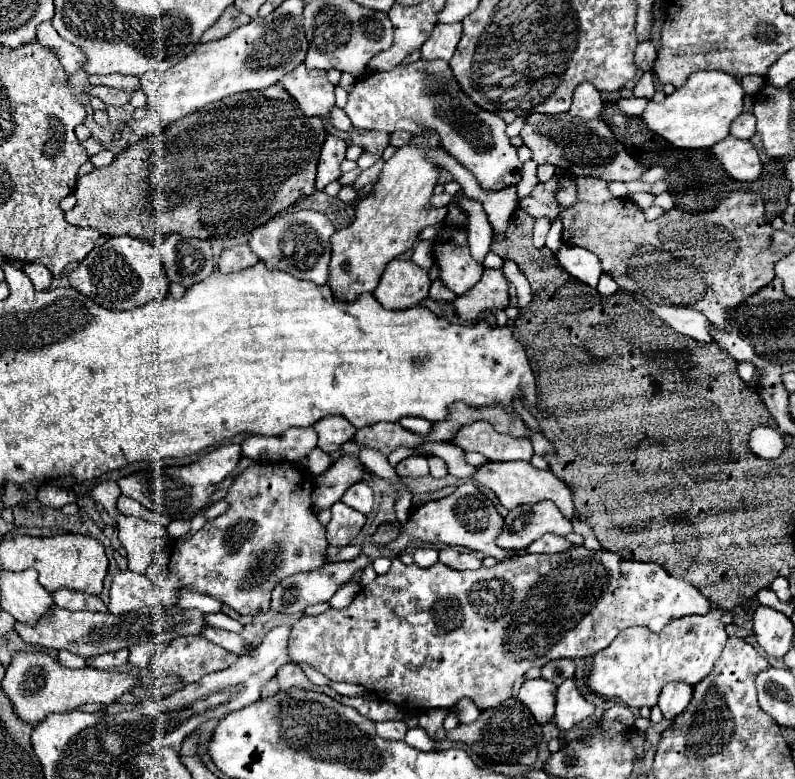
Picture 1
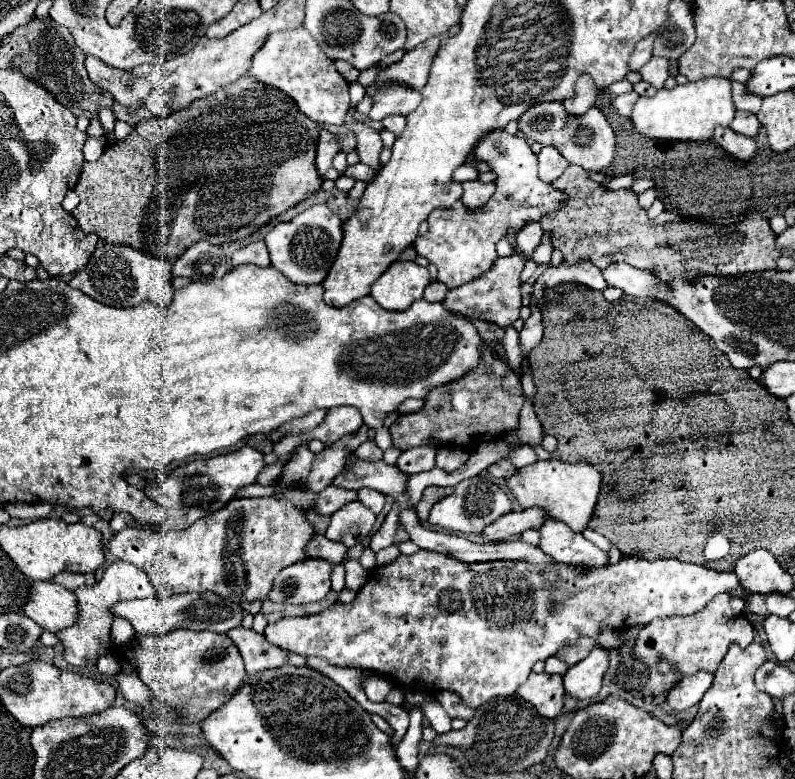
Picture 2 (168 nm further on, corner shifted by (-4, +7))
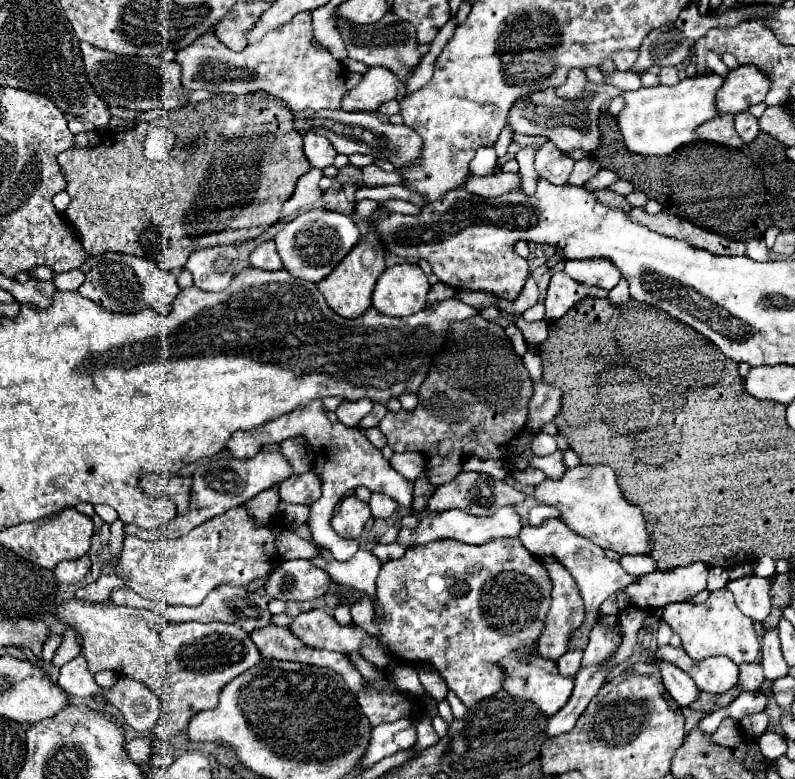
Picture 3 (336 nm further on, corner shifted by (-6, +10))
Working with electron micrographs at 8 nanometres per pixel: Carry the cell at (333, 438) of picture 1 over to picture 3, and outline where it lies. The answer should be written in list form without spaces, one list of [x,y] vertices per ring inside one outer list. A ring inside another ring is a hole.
[[[368,398],[356,402],[342,402],[338,408],[338,418],[344,426],[356,426],[370,410],[372,410],[372,402]]]

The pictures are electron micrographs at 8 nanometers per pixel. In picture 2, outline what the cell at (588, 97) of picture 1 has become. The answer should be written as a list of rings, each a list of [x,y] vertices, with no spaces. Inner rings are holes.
[[[580,75],[574,91],[576,91],[576,95],[572,99],[564,99],[562,105],[566,107],[566,111],[570,115],[584,115],[594,105],[598,89],[594,87],[594,81],[590,79],[590,75]]]

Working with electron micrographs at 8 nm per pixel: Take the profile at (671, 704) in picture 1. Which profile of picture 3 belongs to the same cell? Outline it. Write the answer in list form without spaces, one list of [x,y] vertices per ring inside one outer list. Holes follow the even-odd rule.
[[[666,645],[658,647],[652,654],[651,660],[657,659],[674,662],[678,668],[682,668],[694,680],[700,692],[722,694],[730,690],[738,680],[738,664],[734,664],[726,656],[694,662],[682,648]]]

